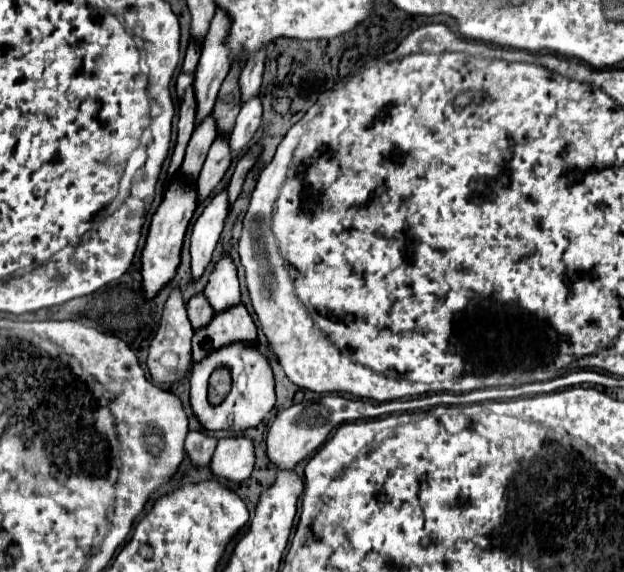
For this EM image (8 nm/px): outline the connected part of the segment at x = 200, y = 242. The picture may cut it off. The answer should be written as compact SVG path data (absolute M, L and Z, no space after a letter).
M221 191L213 197L213 201L203 209L197 219L191 235L191 283L195 283L211 263L215 245L223 231L223 223L227 217L229 201L227 191Z

